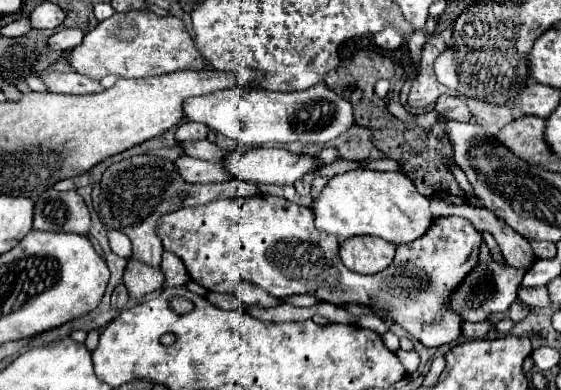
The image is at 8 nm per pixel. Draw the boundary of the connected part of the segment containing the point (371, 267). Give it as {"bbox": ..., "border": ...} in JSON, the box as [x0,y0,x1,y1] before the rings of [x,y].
{"bbox":[340,236,396,274],"border":[[[352,236],[340,244],[340,258],[344,266],[360,274],[374,274],[384,270],[394,258],[396,244],[376,236]]]}

